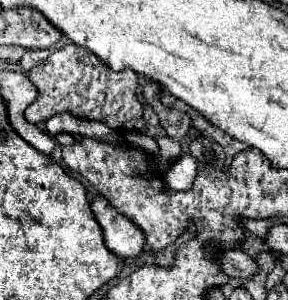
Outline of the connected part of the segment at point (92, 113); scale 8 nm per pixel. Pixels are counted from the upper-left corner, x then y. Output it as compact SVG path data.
M65 45L59 51L53 51L41 65L35 65L29 71L29 79L33 81L33 85L39 89L39 97L37 101L27 109L27 119L31 123L39 123L39 121L47 121L51 115L67 111L77 119L89 119L89 121L101 121L111 129L117 131L143 131L145 129L145 121L143 121L143 105L139 103L135 91L137 91L137 75L131 69L125 71L113 71L109 69L95 53L91 53L85 47L79 45Z

